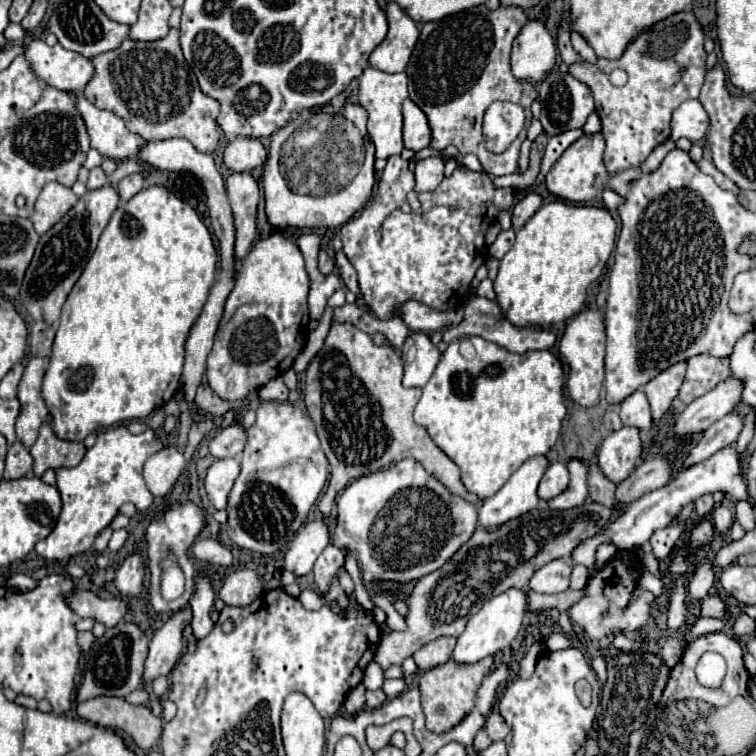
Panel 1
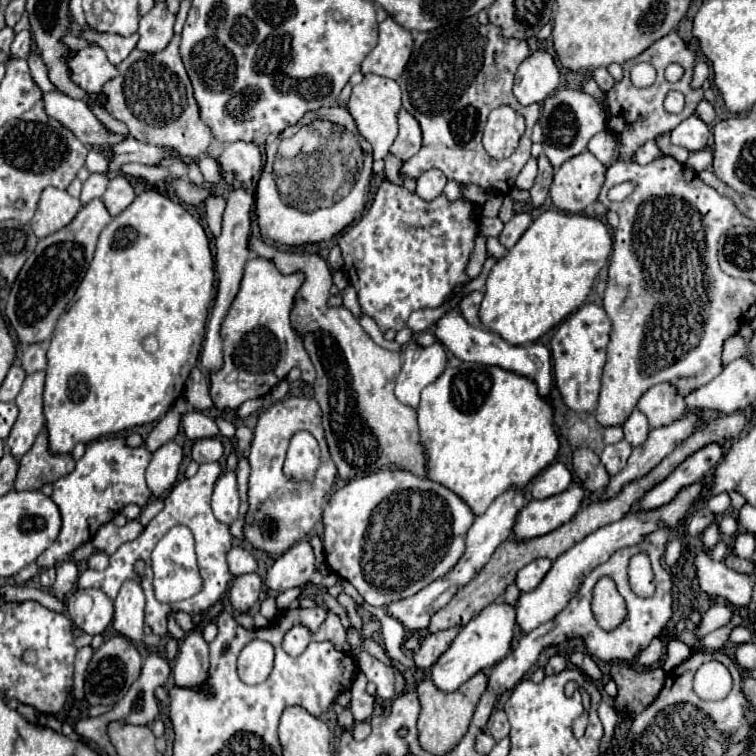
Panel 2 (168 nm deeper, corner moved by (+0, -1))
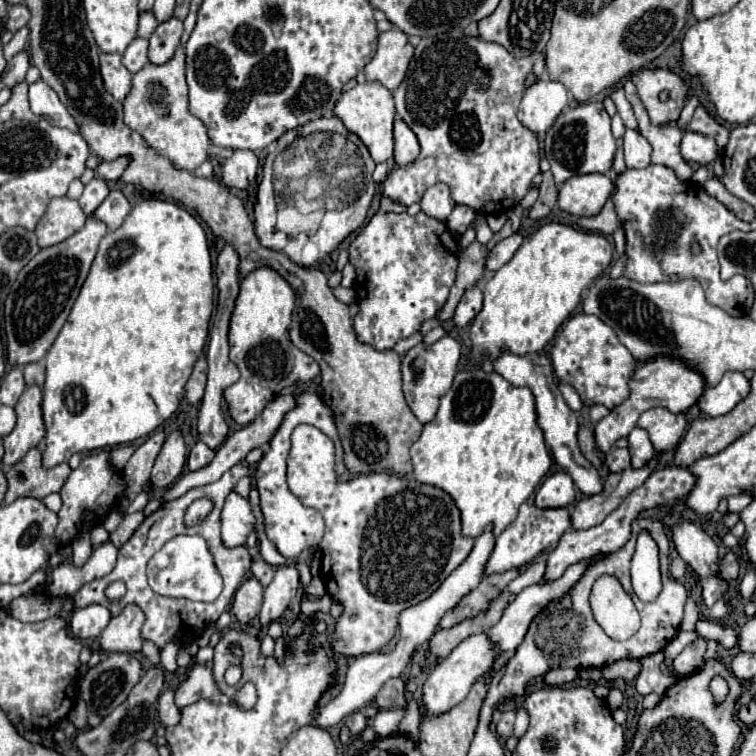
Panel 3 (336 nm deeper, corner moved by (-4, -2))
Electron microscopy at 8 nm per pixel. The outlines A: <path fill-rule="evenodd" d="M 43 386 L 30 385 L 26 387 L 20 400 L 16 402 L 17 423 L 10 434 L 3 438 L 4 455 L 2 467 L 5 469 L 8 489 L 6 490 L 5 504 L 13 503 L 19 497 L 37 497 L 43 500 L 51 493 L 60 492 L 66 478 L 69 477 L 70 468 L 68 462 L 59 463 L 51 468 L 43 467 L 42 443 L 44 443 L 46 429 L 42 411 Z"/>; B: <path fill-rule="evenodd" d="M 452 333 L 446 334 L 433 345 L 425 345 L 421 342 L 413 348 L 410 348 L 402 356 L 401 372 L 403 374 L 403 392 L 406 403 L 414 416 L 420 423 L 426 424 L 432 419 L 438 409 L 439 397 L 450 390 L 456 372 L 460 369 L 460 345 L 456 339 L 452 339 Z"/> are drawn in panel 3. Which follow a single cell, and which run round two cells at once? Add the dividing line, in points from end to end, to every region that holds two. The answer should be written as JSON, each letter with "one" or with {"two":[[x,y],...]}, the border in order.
{"A":{"two":[[39,447],[34,446],[20,460],[5,467]]},"B":"one"}

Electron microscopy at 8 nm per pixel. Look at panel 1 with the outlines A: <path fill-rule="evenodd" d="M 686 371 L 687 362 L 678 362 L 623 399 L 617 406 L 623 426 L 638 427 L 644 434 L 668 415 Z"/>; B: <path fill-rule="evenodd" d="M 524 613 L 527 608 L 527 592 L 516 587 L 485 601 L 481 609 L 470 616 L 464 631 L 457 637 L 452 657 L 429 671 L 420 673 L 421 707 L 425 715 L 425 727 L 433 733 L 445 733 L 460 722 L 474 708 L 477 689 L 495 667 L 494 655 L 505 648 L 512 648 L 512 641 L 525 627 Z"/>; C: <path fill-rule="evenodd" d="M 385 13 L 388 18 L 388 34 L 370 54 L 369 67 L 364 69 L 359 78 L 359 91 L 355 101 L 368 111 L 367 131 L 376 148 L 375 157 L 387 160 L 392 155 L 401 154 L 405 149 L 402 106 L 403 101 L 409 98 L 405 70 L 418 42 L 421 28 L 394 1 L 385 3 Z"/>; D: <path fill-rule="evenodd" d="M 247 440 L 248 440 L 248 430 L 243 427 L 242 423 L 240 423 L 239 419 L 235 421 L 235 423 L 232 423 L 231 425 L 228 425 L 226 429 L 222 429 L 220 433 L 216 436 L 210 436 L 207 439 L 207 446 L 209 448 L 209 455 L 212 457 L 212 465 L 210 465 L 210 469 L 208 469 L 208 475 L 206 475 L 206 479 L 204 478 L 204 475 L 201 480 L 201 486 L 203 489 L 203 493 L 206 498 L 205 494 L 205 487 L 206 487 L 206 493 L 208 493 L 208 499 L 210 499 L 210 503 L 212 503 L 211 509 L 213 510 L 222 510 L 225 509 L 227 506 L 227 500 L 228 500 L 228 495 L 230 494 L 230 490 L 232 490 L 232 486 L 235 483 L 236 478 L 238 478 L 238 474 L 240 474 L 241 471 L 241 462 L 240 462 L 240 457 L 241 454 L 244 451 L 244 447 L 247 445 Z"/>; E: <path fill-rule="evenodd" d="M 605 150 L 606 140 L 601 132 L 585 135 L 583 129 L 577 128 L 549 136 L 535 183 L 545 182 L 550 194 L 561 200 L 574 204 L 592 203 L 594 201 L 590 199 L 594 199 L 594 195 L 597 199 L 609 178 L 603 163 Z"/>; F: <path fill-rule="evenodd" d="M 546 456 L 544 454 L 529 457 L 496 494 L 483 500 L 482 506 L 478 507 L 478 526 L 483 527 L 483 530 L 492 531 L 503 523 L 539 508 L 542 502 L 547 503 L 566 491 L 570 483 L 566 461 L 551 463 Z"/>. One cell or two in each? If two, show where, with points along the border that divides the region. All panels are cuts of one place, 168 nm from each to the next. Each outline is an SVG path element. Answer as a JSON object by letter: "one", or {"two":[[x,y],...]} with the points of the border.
{"A":{"two":[[641,388],[640,390],[649,403],[650,416],[654,423]]},"B":{"two":[[493,656],[489,654],[475,662],[468,663],[458,662],[451,658]]},"C":{"two":[[369,66],[374,66],[387,72],[404,71]]},"D":{"two":[[212,459],[224,457],[236,457],[239,459]]},"E":{"two":[[584,134],[551,165],[545,175],[545,181]]},"F":{"two":[[551,463],[541,476],[536,490],[537,496],[542,501]]}}

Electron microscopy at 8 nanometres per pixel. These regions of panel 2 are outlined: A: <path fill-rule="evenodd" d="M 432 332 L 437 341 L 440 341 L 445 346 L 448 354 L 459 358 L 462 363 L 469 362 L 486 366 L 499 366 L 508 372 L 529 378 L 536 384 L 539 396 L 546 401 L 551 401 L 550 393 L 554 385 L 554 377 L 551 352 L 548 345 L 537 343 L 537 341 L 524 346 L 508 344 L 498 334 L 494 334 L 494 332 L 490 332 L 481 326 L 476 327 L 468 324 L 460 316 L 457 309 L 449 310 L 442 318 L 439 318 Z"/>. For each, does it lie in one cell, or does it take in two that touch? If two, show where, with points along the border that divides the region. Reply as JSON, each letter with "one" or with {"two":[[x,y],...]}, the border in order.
{"A":"one"}

